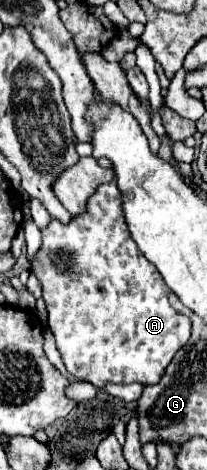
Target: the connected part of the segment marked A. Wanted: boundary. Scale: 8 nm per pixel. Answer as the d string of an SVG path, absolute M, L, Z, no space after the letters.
M112 182L102 184L102 188L98 188L94 192L94 196L90 196L86 212L82 212L80 216L72 216L72 220L68 224L58 222L56 218L50 220L50 224L42 230L42 246L36 252L36 256L32 258L32 272L36 274L36 278L42 284L42 298L46 302L46 310L48 310L48 326L56 338L56 346L58 352L62 354L62 362L66 366L66 370L80 378L80 380L88 380L92 382L96 388L102 388L106 382L116 382L116 384L130 384L130 382L140 382L140 384L156 384L166 366L170 364L170 360L174 358L174 354L188 342L190 338L190 318L176 312L170 302L170 288L166 286L166 282L162 280L162 274L158 272L158 268L154 268L154 264L150 264L150 260L146 260L146 256L142 256L142 252L138 252L138 246L134 244L134 240L130 240L130 232L126 232L126 222L122 220L122 200L118 200L118 188Z

